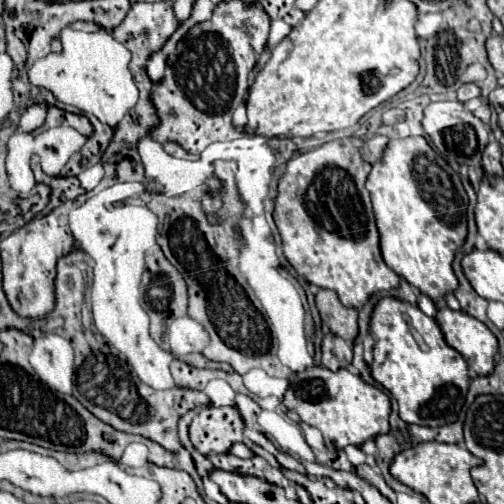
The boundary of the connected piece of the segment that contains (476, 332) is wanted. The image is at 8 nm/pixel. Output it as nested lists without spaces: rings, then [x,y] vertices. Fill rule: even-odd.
[[[448,306],[438,308],[436,322],[444,334],[446,344],[458,350],[476,374],[486,376],[492,372],[498,340],[486,328],[486,324],[462,310],[450,310]]]

